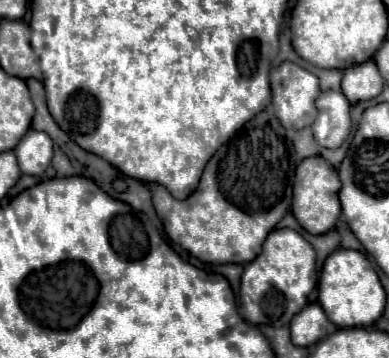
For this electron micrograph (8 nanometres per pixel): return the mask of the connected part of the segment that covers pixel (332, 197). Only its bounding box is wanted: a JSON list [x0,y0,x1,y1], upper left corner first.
[292,156,342,234]

